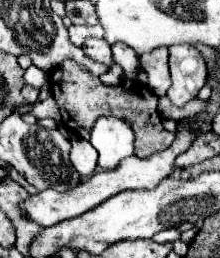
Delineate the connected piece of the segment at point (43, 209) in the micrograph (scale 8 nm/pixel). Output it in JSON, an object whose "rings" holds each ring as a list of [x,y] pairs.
{"rings":[[[189,117],[189,119],[183,119],[177,127],[177,137],[175,141],[171,143],[171,147],[167,147],[165,151],[159,151],[159,153],[153,153],[151,157],[147,159],[139,159],[139,157],[127,157],[123,159],[115,169],[111,171],[103,171],[103,173],[95,173],[89,181],[81,183],[79,187],[75,187],[73,191],[65,191],[65,193],[59,193],[55,189],[45,189],[45,191],[39,191],[35,195],[31,195],[29,199],[25,199],[23,203],[19,203],[19,209],[21,213],[35,221],[37,225],[41,227],[51,227],[59,221],[65,221],[65,219],[71,219],[71,217],[77,217],[77,215],[83,215],[85,211],[97,207],[99,203],[107,201],[111,195],[117,195],[121,191],[129,191],[129,189],[153,189],[161,183],[161,179],[169,177],[171,175],[171,167],[173,167],[173,161],[177,159],[177,155],[181,155],[183,151],[187,151],[191,147],[191,143],[195,141],[195,137],[201,133],[201,129],[197,129],[197,117]]]}

